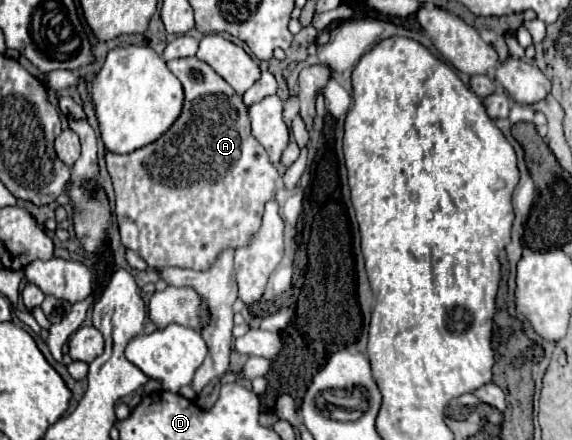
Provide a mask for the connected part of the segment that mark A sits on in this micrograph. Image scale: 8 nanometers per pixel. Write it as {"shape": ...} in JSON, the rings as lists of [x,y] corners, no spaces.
{"shape":[[[197,57],[173,59],[167,61],[167,67],[179,77],[185,89],[181,117],[161,139],[147,147],[127,155],[107,153],[107,169],[117,197],[117,223],[121,243],[139,253],[151,269],[207,269],[221,249],[237,249],[245,245],[249,237],[253,237],[257,225],[261,225],[265,201],[275,195],[279,173],[269,161],[263,145],[251,133],[243,99],[223,77],[219,77],[205,61]]]}

